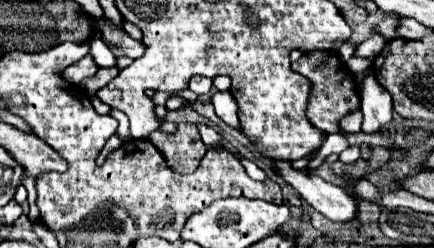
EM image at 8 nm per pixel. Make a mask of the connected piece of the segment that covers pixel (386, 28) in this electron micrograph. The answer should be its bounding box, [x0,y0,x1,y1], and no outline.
[379,18,397,40]

